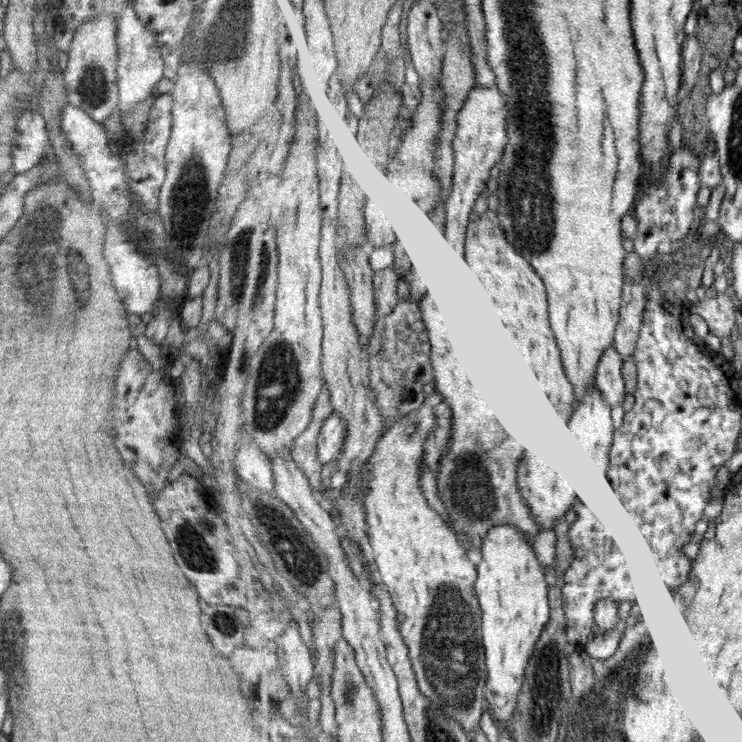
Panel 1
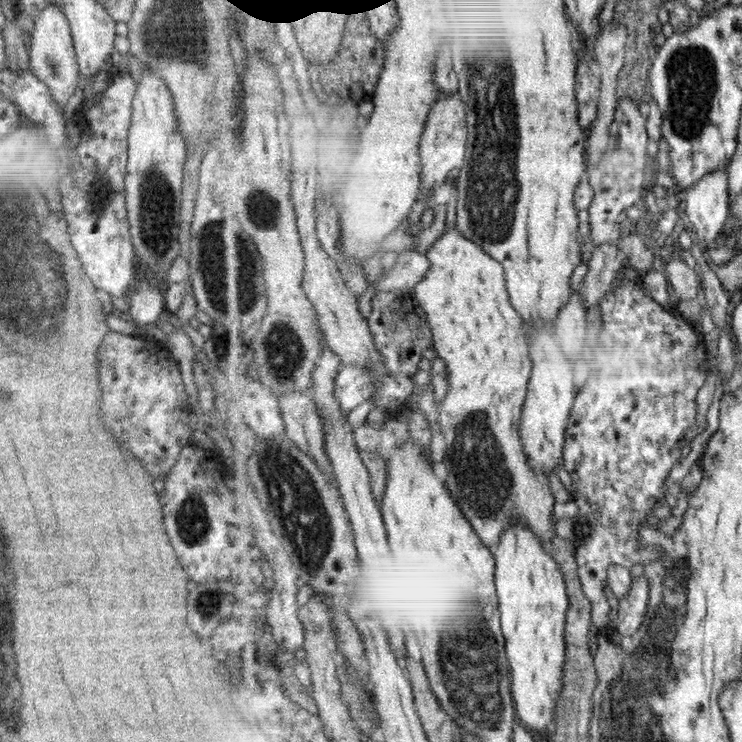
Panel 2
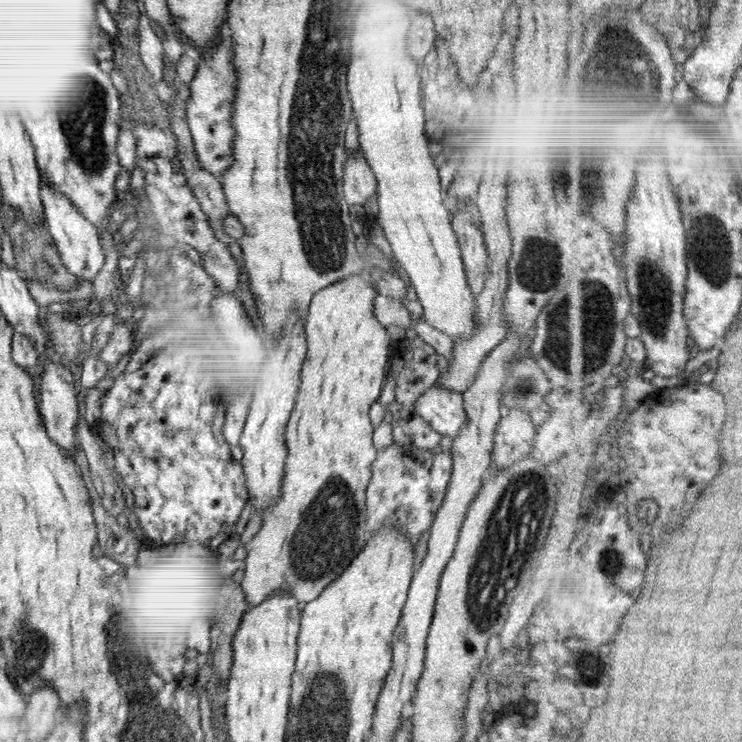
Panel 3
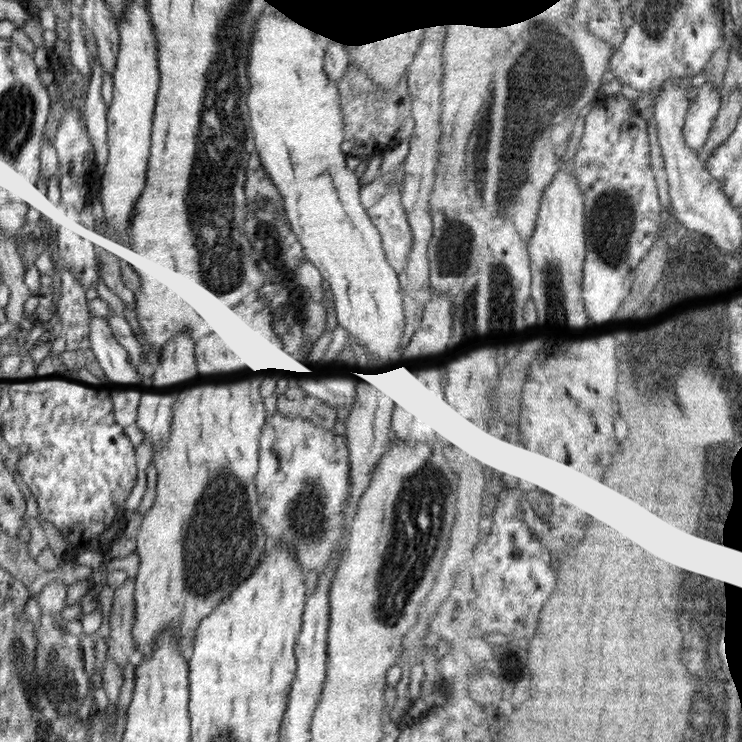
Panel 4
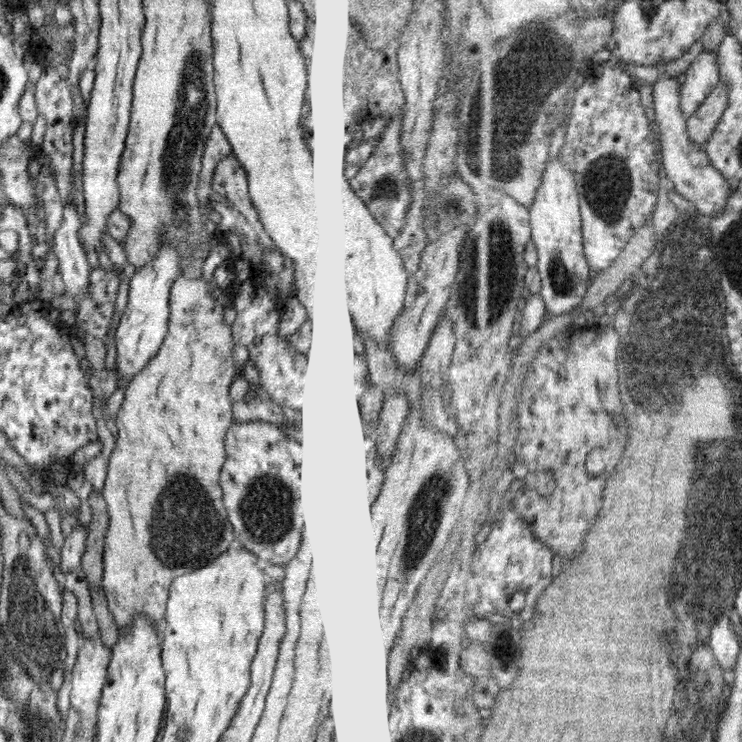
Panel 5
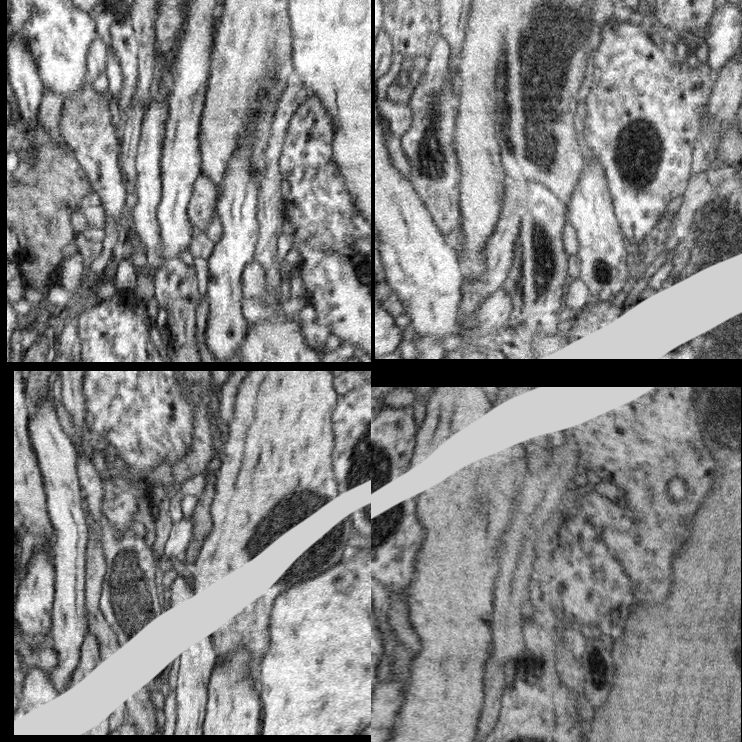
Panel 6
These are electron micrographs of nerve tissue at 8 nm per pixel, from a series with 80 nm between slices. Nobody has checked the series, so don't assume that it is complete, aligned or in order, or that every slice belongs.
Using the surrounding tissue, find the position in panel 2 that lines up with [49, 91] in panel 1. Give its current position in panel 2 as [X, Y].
[14, 67]

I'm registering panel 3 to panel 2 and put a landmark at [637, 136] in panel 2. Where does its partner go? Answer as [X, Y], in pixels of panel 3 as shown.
[152, 176]

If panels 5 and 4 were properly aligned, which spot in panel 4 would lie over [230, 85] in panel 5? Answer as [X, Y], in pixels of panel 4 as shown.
[263, 119]

